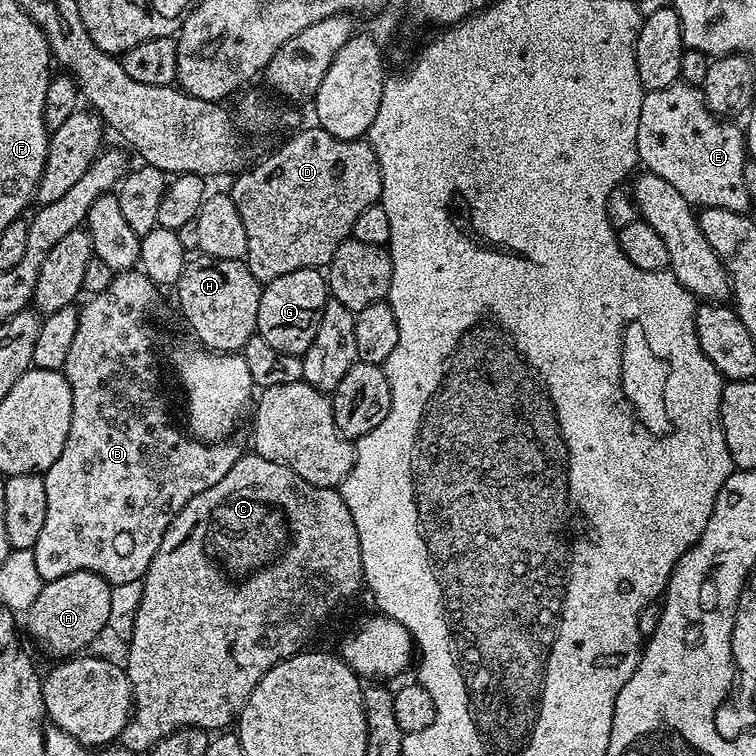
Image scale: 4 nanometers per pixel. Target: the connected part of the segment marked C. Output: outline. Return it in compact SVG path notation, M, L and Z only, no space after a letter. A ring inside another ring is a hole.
M241 454L234 467L210 490L202 490L184 509L176 515L174 522L166 530L162 538L162 546L158 546L158 554L148 567L143 579L141 604L138 606L134 620L132 639L127 641L128 664L126 671L132 687L132 716L122 730L119 738L121 748L133 754L147 753L162 738L169 736L180 728L202 728L205 730L224 730L235 725L240 718L241 710L246 706L254 686L263 676L286 658L305 651L308 639L335 614L359 588L365 587L364 571L362 570L362 550L358 530L354 526L354 518L350 518L350 510L344 499L335 488L323 488L306 482L306 478L298 478L294 470L282 466L273 460L267 460L255 454Z

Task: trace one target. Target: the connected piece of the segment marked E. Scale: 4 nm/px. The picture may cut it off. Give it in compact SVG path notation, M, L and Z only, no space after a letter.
M677 82L668 87L651 89L644 95L642 114L639 115L637 159L647 171L665 179L694 206L747 213L752 203L744 184L746 136L743 129L734 124L724 123L713 115L705 102L703 91L697 85Z

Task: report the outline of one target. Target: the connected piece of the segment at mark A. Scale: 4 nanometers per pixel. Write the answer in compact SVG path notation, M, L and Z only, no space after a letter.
M78 570L74 574L62 574L43 586L34 604L26 611L28 632L56 658L72 658L83 653L108 628L110 596L113 585L98 574Z

